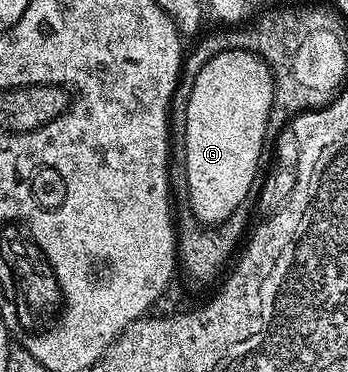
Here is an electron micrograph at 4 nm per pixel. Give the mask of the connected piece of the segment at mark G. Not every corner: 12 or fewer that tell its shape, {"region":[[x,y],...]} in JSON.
{"region":[[218,53],[181,130],[204,226],[234,218],[268,140],[271,70]]}

